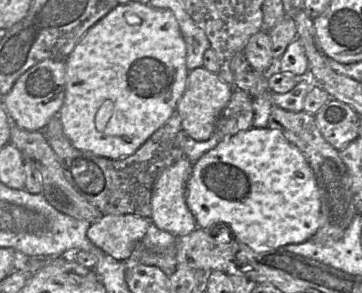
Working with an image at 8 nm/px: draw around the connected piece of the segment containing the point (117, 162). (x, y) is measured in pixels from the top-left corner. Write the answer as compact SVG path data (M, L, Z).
M175 111L132 155L110 159L75 148L63 131L58 115L52 117L42 130L55 153L63 172L73 188L103 215L132 214L151 218L152 192L160 173L184 157L188 138L181 119Z

